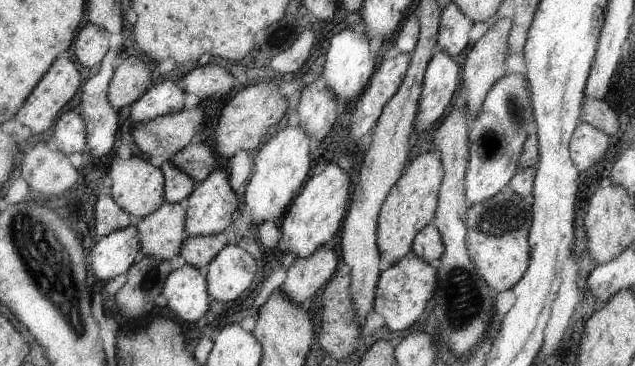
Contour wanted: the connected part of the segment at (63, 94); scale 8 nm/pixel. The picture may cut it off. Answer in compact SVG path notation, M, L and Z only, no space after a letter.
M62 57L58 58L58 65L45 74L46 81L42 81L38 89L33 89L34 97L25 101L26 105L22 105L16 116L22 127L30 129L33 134L50 132L58 115L72 101L82 83L78 67Z

